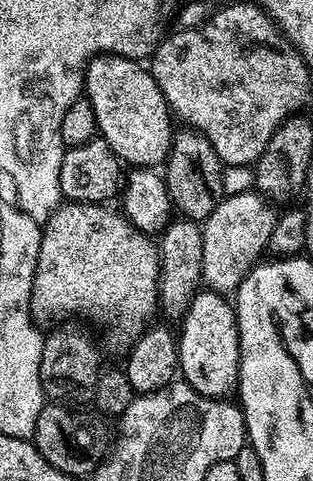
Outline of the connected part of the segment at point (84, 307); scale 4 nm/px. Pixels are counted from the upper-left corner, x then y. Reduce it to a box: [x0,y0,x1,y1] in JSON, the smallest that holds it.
[32,203,160,339]

